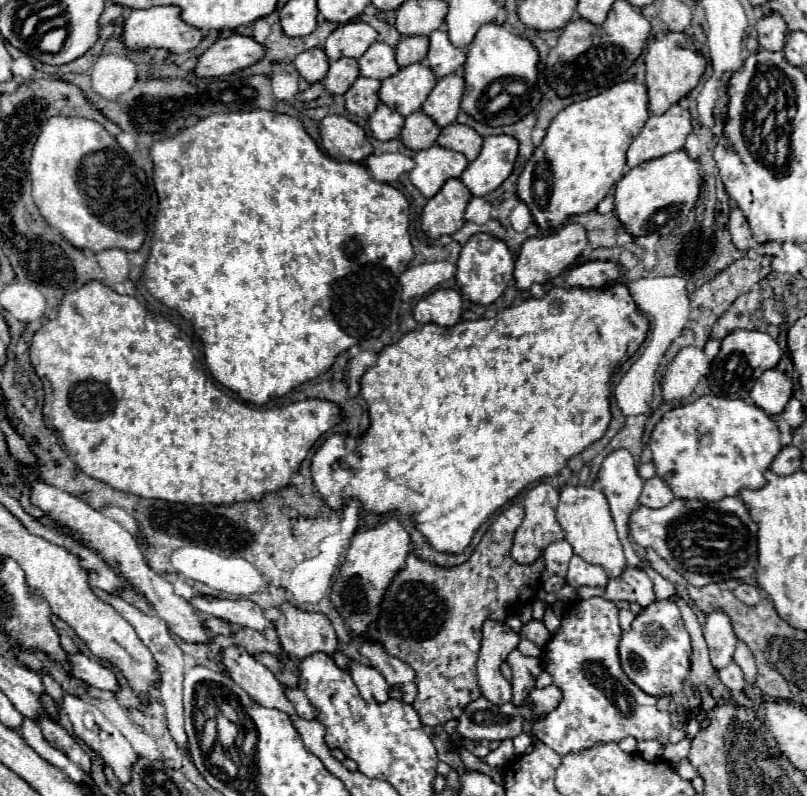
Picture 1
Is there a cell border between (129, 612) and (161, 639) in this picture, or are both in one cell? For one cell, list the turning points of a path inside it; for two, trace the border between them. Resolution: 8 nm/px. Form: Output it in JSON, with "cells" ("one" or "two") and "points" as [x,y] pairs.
{"cells":"one","points":[[164,633]]}

